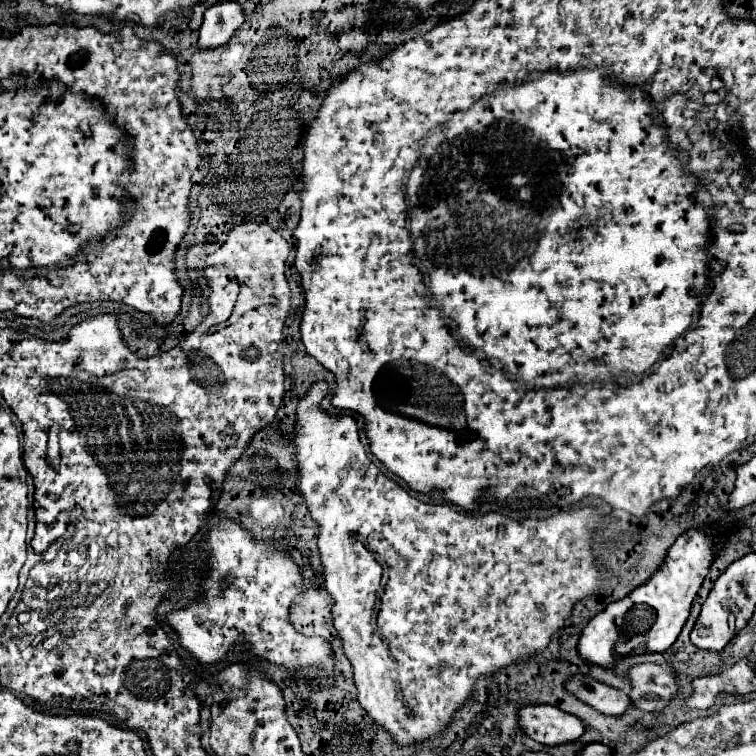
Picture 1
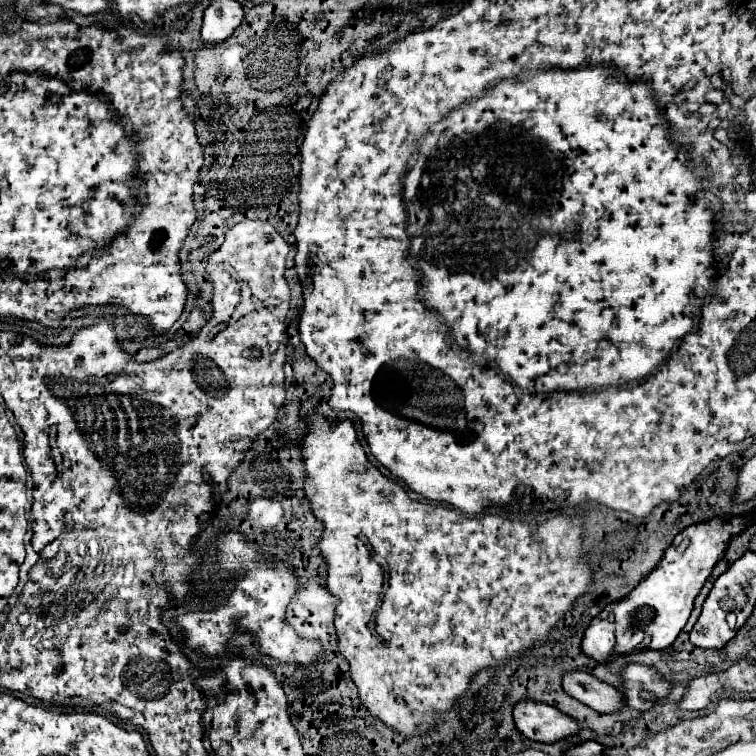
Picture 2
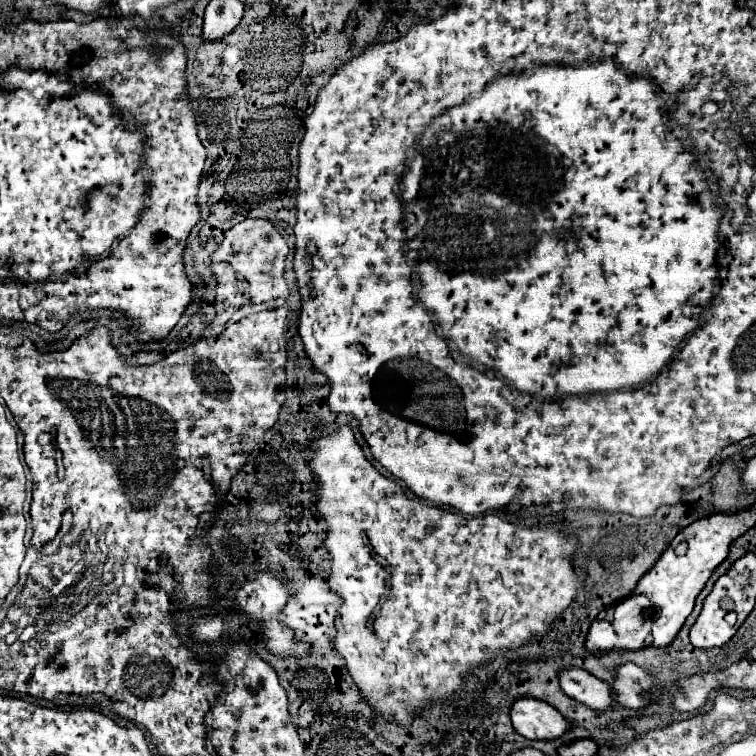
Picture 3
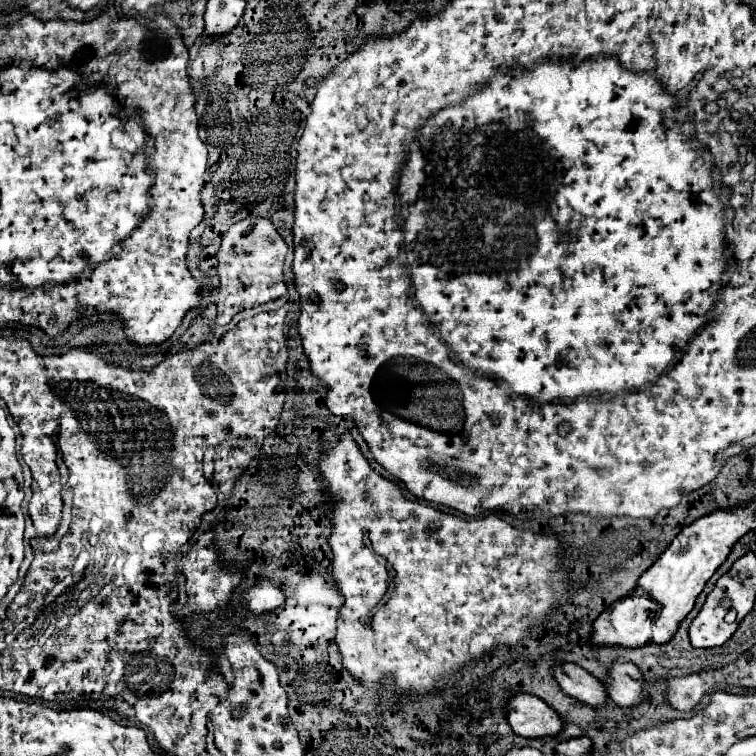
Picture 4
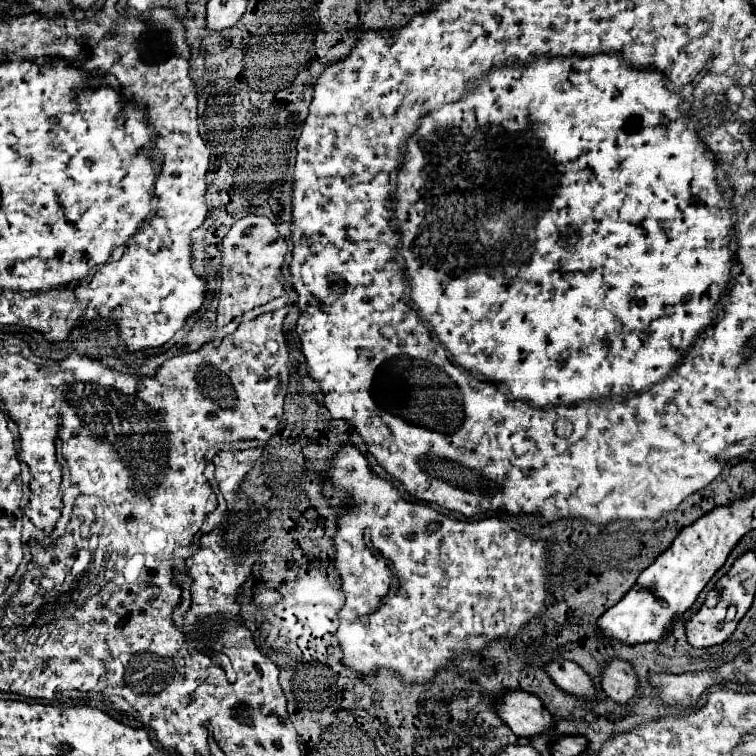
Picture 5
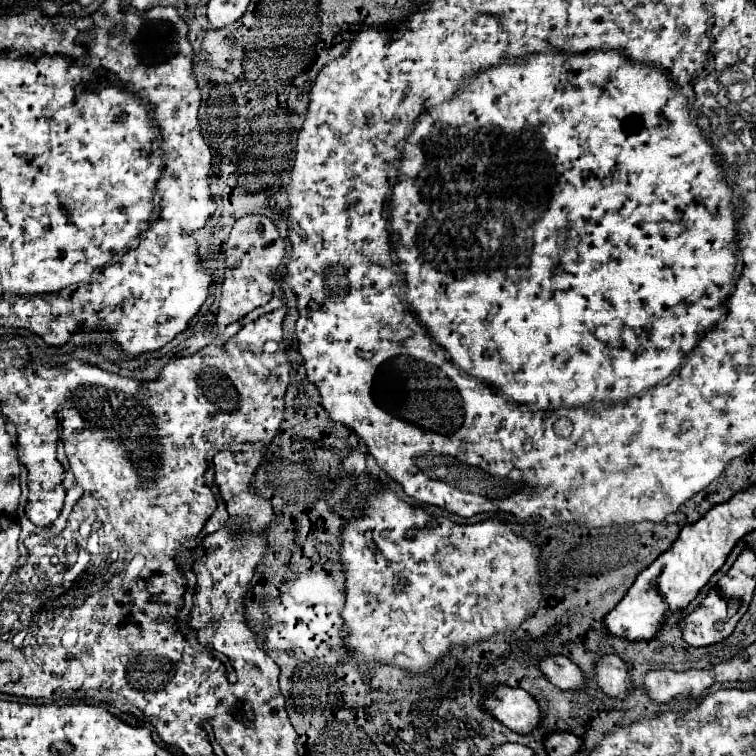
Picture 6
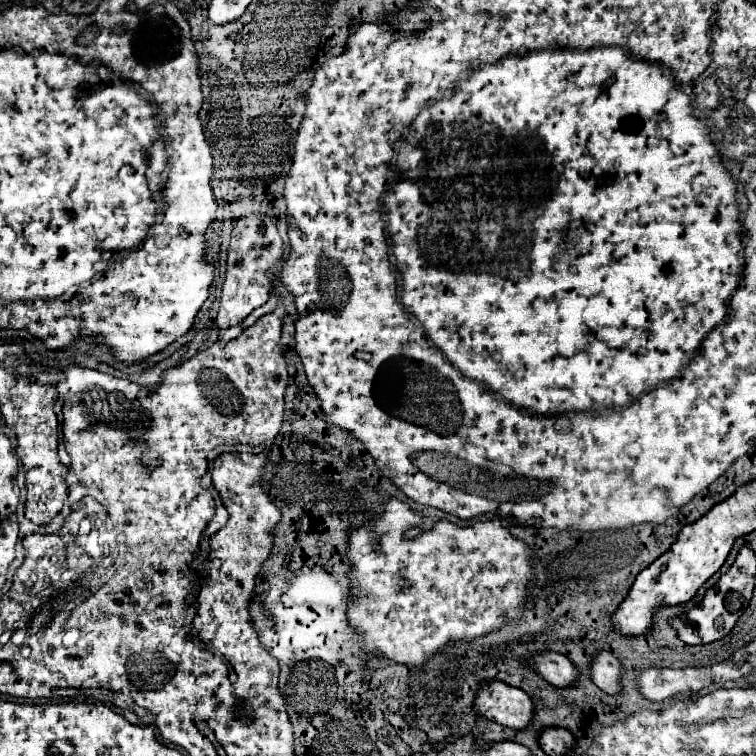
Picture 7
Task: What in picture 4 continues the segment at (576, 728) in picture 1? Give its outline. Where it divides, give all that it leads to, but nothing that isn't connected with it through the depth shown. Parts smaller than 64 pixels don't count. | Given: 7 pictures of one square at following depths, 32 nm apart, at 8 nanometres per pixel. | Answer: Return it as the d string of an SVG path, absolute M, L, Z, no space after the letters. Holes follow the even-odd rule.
M514 696L508 704L508 722L524 738L546 738L564 730L564 722L556 710L536 696Z

